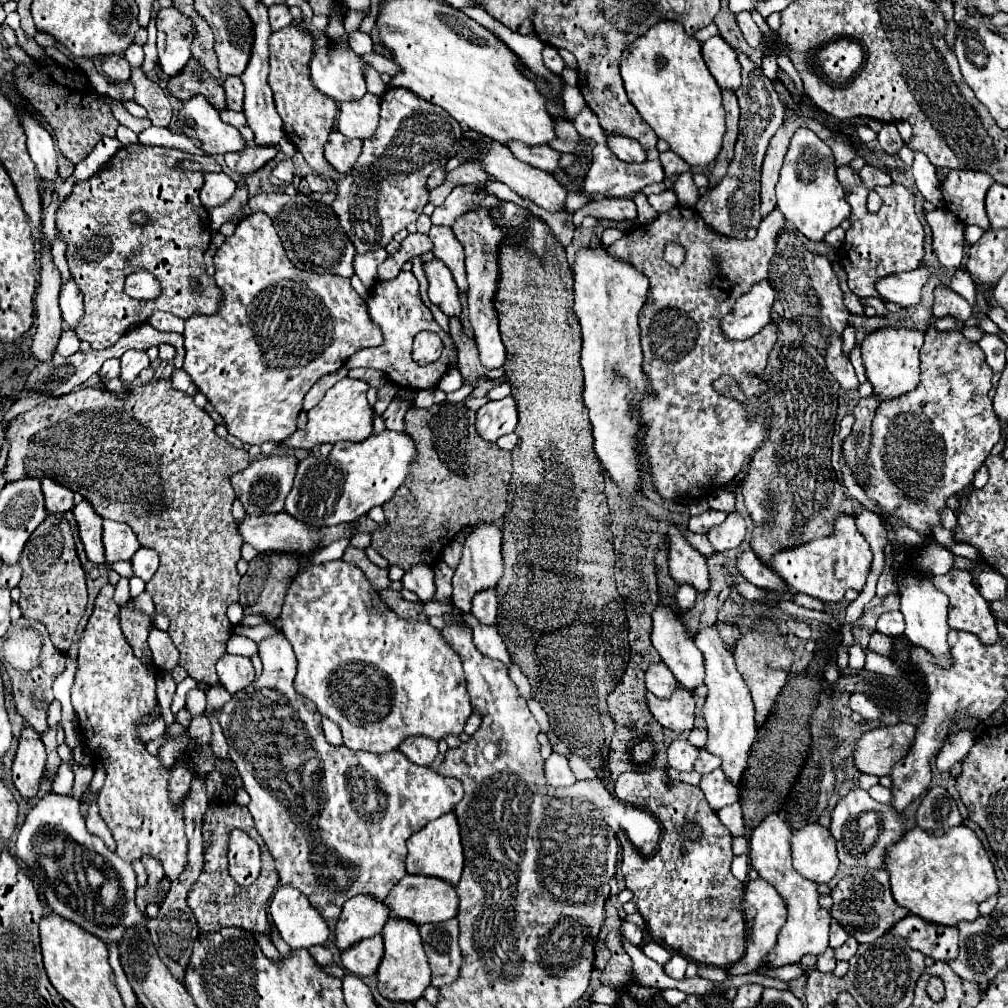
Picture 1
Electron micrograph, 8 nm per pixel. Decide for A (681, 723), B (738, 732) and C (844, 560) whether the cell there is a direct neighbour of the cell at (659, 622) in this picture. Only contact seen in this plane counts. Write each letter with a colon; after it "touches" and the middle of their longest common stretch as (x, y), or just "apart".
A: touches (685, 688)
B: touches (703, 659)
C: apart

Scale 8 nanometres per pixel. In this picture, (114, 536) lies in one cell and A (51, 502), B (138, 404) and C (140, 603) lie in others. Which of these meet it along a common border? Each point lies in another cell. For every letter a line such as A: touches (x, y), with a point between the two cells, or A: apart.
A: apart
B: touches (129, 526)
C: apart

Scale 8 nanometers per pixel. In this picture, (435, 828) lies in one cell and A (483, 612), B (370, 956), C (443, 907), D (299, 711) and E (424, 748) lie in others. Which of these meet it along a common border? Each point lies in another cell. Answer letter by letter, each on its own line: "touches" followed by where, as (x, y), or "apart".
A: apart
B: apart
C: touches (435, 876)
D: touches (417, 831)
E: apart

